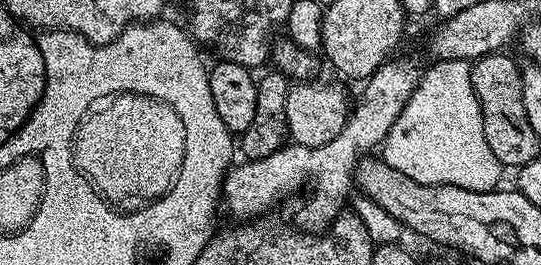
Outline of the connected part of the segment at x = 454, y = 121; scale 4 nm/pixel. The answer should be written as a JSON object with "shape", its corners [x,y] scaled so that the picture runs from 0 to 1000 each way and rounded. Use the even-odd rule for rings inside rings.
{"shape":[[[808,226],[802,249],[780,275],[771,328],[752,377],[745,423],[738,423],[738,453],[723,483],[702,555],[702,592],[730,649],[745,649],[745,664],[760,664],[784,702],[847,702],[871,725],[900,725],[921,713],[930,653],[922,604],[915,604],[915,574],[900,543],[900,513],[893,513],[893,423],[882,351],[874,343],[874,268],[865,230],[834,234]]]}

